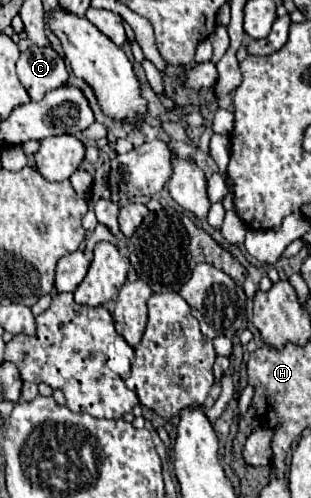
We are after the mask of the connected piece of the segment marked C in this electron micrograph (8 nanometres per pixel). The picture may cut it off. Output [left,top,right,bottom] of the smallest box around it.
[17,44,67,100]

